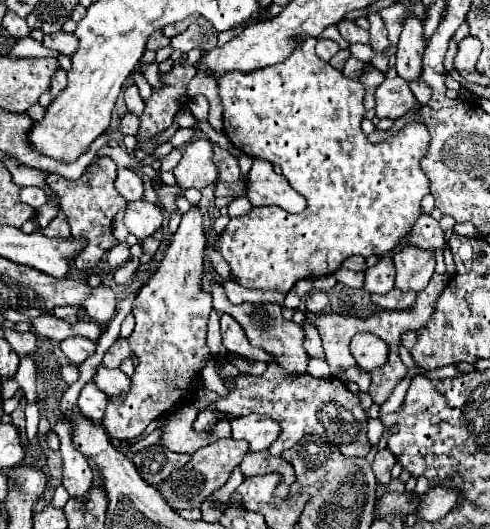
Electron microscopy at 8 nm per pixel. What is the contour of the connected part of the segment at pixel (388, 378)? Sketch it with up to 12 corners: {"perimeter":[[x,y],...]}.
{"perimeter":[[392,346],[388,362],[370,372],[372,402],[380,406],[404,378]]}

